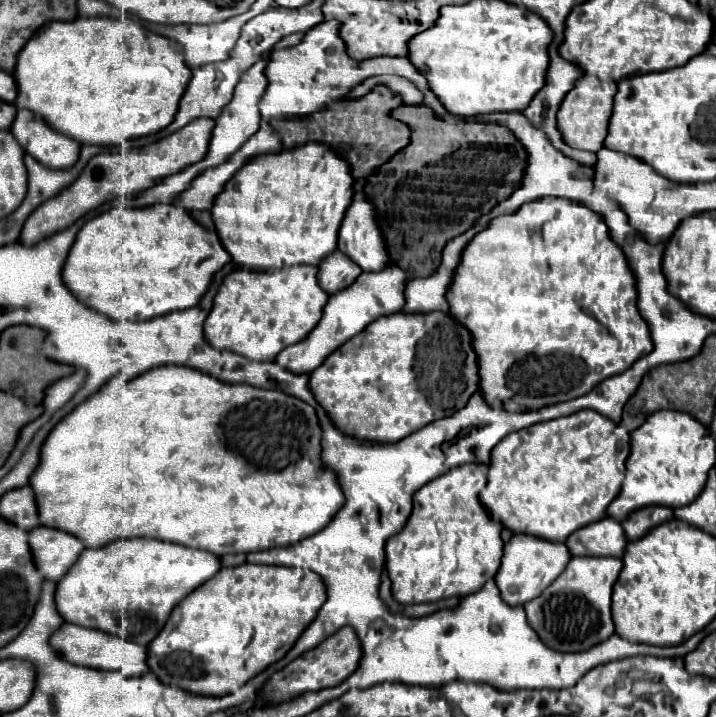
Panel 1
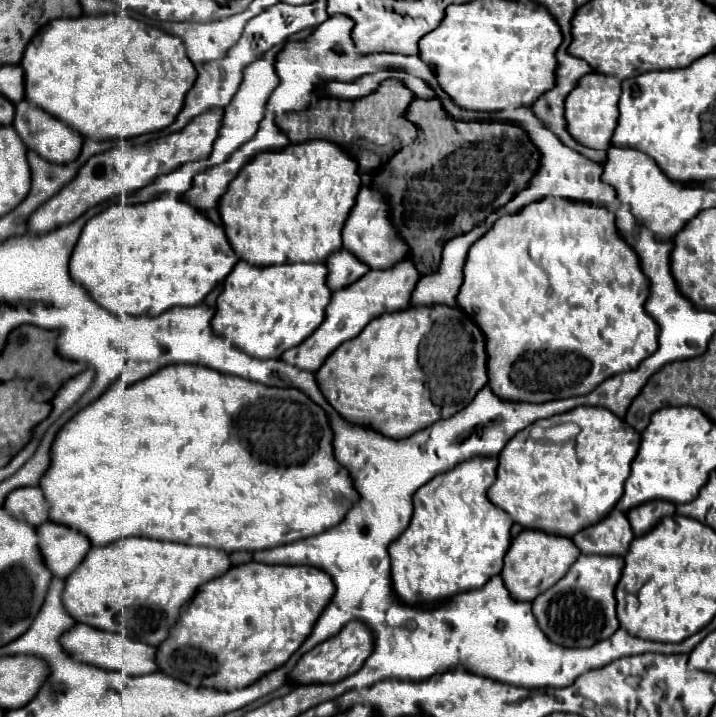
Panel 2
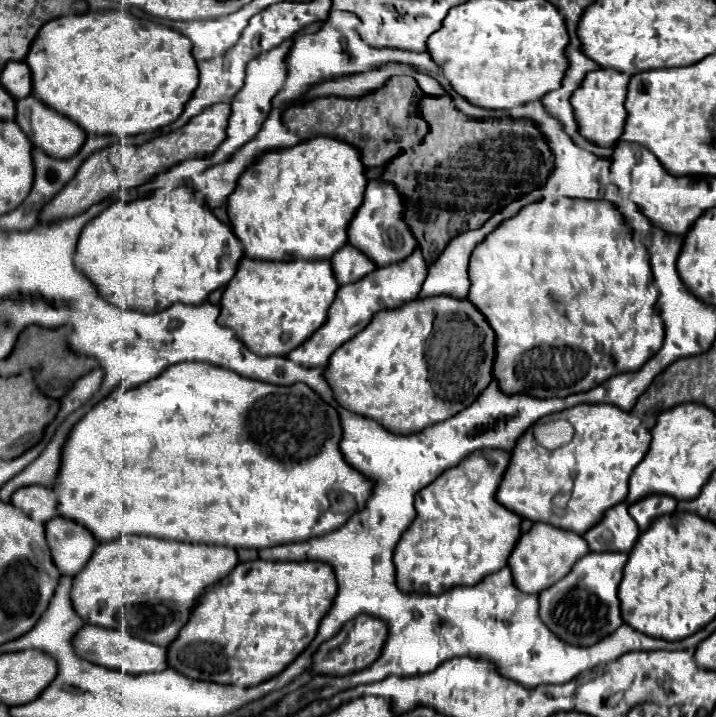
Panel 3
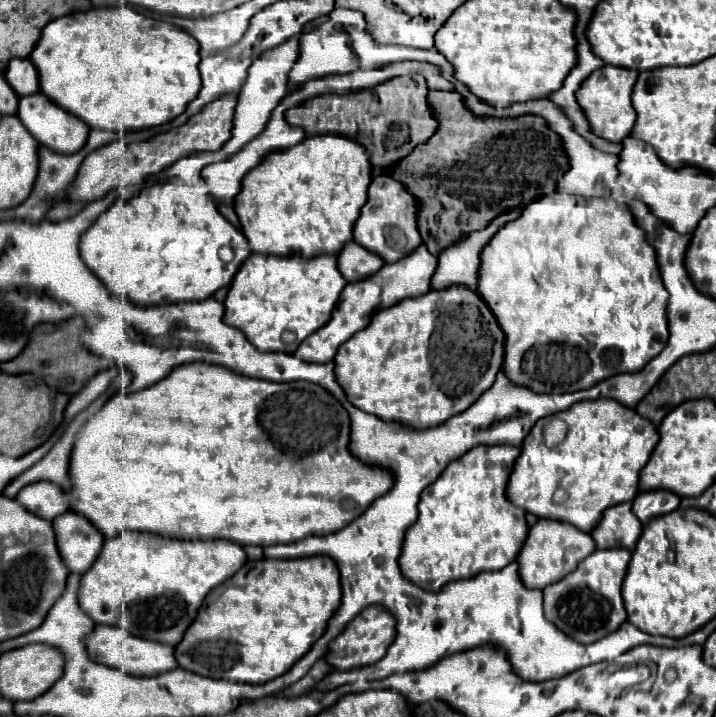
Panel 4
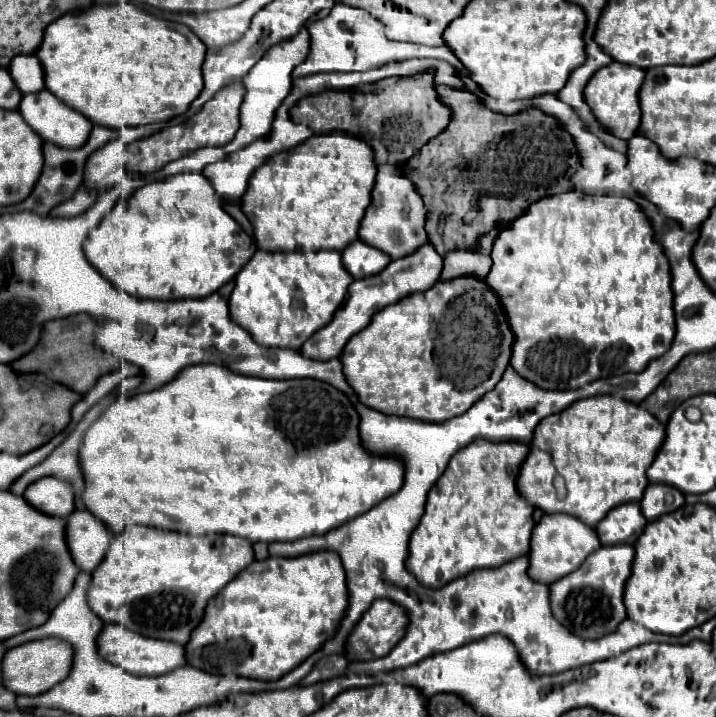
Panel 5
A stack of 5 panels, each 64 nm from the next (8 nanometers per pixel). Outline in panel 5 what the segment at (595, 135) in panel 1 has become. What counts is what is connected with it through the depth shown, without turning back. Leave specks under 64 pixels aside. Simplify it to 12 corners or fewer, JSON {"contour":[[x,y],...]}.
{"contour":[[612,62],[584,88],[596,120],[628,140],[640,124],[642,68]]}

